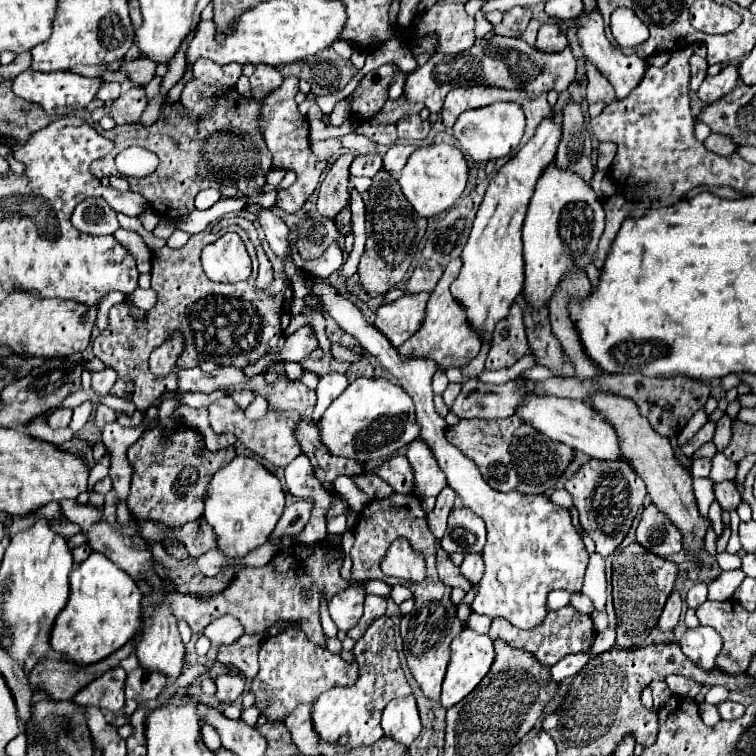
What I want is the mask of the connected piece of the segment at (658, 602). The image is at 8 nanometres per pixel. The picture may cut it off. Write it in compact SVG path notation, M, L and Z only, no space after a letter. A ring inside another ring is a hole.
M634 543L624 551L614 555L612 571L612 589L614 589L614 609L616 609L616 645L618 647L638 647L658 625L658 617L664 609L666 599L674 589L678 577L678 567L672 561L660 559L654 553L648 553L642 545Z

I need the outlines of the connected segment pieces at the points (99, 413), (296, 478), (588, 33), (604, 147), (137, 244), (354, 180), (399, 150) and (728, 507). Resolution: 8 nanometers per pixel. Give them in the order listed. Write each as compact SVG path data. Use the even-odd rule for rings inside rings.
M98 405L96 407L96 427L98 427L98 431L102 431L104 425L112 423L112 421L116 421L116 411L112 411L106 405Z
M304 453L296 457L286 469L284 469L286 489L294 497L310 497L318 495L322 485L316 485L316 477L312 477L312 465L308 465L308 457Z
M592 11L590 15L582 15L580 19L580 25L578 25L578 39L580 39L580 45L584 49L584 55L588 61L592 61L600 73L610 81L610 85L614 87L616 91L616 97L618 99L624 99L628 97L628 93L642 81L648 65L644 59L636 57L636 55L624 55L620 49L616 49L604 35L604 23L600 21L600 13L598 11Z
M600 143L600 147L598 147L598 169L610 169L614 155L616 155L616 145Z
M122 227L114 233L114 237L136 257L138 271L148 273L150 271L150 249L144 245L144 239L136 231L126 231Z
M350 175L349 179L351 187L355 188L361 194L361 197L364 200L364 202L367 203L369 199L369 194L366 191L372 185L372 178L355 177L353 175Z
M402 143L392 145L392 147L388 149L388 153L382 157L384 169L390 171L392 175L398 175L398 173L402 171L402 167L406 165L406 161L408 161L408 157L412 155L414 149L416 149L414 145L402 145Z
M734 481L718 483L714 487L714 493L716 493L716 501L720 503L720 507L724 511L736 511L738 509L738 505L740 505L740 493L738 493Z

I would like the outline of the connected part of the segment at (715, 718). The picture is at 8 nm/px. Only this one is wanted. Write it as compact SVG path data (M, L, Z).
M704 703L700 707L700 713L702 713L702 719L706 721L706 725L716 725L720 721L720 715L718 715L718 709L714 705L708 705Z

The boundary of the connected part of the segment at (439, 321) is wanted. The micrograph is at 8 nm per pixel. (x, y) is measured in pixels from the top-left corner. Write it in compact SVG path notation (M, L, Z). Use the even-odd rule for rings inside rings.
M460 259L450 261L442 279L438 281L436 289L432 291L428 305L426 305L426 317L422 321L422 327L398 347L398 355L402 359L432 359L440 369L448 369L448 367L464 367L468 361L472 361L480 347L482 341L480 337L468 327L468 319L464 309L460 309L460 305L454 301L454 297L450 297L450 285L456 279L456 273L460 271Z

